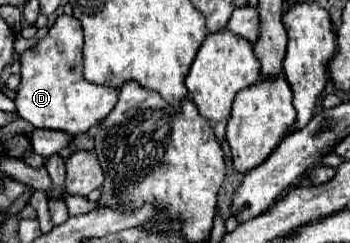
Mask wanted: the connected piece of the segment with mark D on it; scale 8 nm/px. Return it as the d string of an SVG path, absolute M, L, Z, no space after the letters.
M58 16L56 22L50 26L48 34L30 50L26 50L20 56L20 64L22 64L22 82L18 86L18 96L16 96L16 114L24 120L28 120L34 128L48 128L48 130L64 130L70 134L80 134L80 132L88 132L94 124L102 122L112 108L118 102L118 90L116 88L106 88L106 86L98 86L88 82L82 76L82 26L74 16Z

